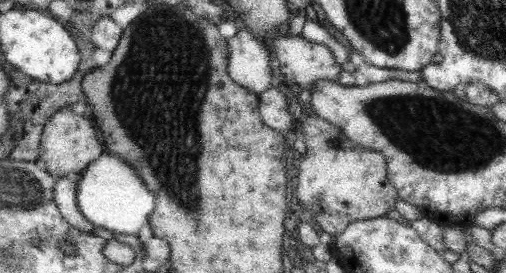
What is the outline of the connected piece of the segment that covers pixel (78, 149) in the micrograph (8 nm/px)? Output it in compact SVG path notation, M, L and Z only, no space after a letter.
M66 107L60 109L46 123L39 162L51 175L61 178L71 172L79 173L83 168L87 168L95 158L101 156L101 150L103 150L103 146L99 144L93 124L83 115L73 114L71 109Z

